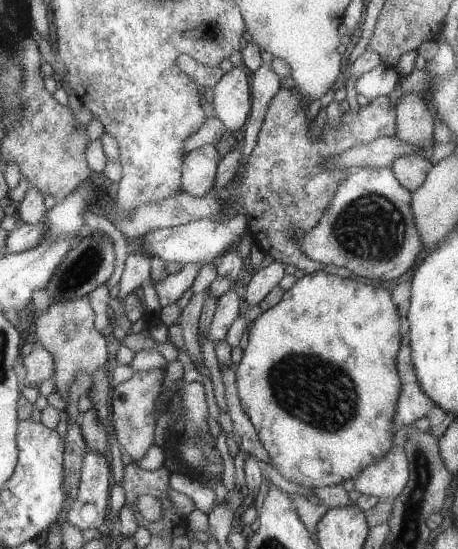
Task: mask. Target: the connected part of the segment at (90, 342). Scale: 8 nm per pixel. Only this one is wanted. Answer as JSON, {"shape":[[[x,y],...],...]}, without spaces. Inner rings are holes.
{"shape":[[[88,294],[72,300],[53,300],[46,310],[37,312],[37,344],[51,354],[54,363],[52,380],[55,392],[61,398],[68,397],[68,388],[74,381],[75,374],[84,372],[91,375],[98,367],[105,366],[107,349],[105,338],[94,326],[94,311],[91,309]]]}

